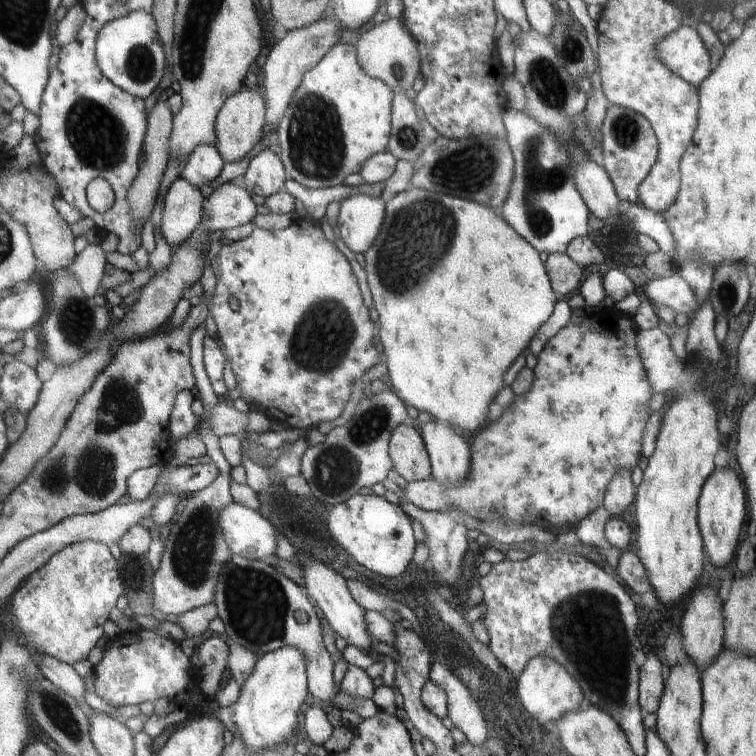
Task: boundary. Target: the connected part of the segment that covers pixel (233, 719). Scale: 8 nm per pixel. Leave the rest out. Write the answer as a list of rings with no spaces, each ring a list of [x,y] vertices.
[[[291,645],[269,651],[257,662],[254,673],[241,688],[238,701],[224,709],[218,707],[215,716],[233,736],[239,735],[253,753],[259,753],[268,747],[273,748],[274,745],[284,745],[294,732],[298,708],[308,696],[304,680],[306,657],[303,651]]]

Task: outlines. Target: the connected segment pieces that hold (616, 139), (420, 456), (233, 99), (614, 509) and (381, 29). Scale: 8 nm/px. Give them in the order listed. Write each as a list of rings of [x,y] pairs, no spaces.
[[[610,104],[599,132],[603,151],[602,166],[614,186],[618,199],[639,203],[639,187],[651,173],[652,166],[658,158],[659,143],[654,128],[638,112]]]
[[[406,423],[391,435],[395,476],[404,478],[406,482],[431,478],[431,460],[428,460],[427,448],[424,448],[422,440],[420,434]]]
[[[245,88],[244,91],[229,97],[219,111],[215,125],[218,142],[214,146],[224,163],[238,162],[246,158],[254,150],[254,146],[260,142],[264,126],[264,100],[258,91],[250,92],[248,88]]]
[[[620,469],[607,487],[607,496],[602,506],[610,516],[619,516],[624,509],[633,505],[635,493],[631,470]]]
[[[390,18],[361,33],[356,50],[359,51],[359,62],[366,74],[386,83],[396,93],[404,93],[408,88],[413,88],[412,84],[421,70],[421,60],[418,60],[419,48],[416,48],[416,44],[412,36],[402,28],[400,20]]]

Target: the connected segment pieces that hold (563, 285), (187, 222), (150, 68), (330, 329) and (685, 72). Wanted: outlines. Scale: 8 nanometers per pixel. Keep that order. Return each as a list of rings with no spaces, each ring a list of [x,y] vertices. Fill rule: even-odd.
[[[566,252],[551,253],[546,261],[546,272],[548,272],[551,288],[560,298],[579,289],[583,271]]]
[[[181,177],[170,186],[164,198],[159,230],[173,249],[184,243],[201,224],[205,195],[205,189],[194,187]]]
[[[135,11],[129,16],[111,21],[100,30],[96,59],[103,74],[121,90],[137,98],[148,98],[156,92],[166,70],[162,36],[154,16],[146,11]]]
[[[301,215],[294,220],[293,224],[284,229],[268,231],[255,227],[247,238],[222,245],[218,262],[219,274],[217,275],[216,290],[214,290],[212,302],[209,304],[209,315],[214,318],[218,329],[218,341],[222,342],[225,358],[230,362],[232,372],[236,375],[237,387],[242,392],[241,400],[246,402],[247,406],[255,406],[271,422],[276,422],[283,428],[310,430],[320,422],[330,422],[330,420],[341,416],[344,404],[346,404],[346,400],[350,396],[350,388],[352,388],[350,380],[354,380],[354,378],[362,379],[364,372],[378,362],[378,350],[372,344],[372,340],[374,340],[374,324],[372,324],[372,320],[368,316],[368,310],[366,310],[366,306],[362,302],[356,276],[352,274],[352,268],[346,262],[346,258],[334,248],[334,244],[330,244],[324,238],[319,222]],[[232,298],[238,302],[238,310],[232,310],[232,306],[230,306]]]
[[[688,22],[659,43],[657,54],[668,69],[693,86],[700,86],[711,75],[710,52]]]

